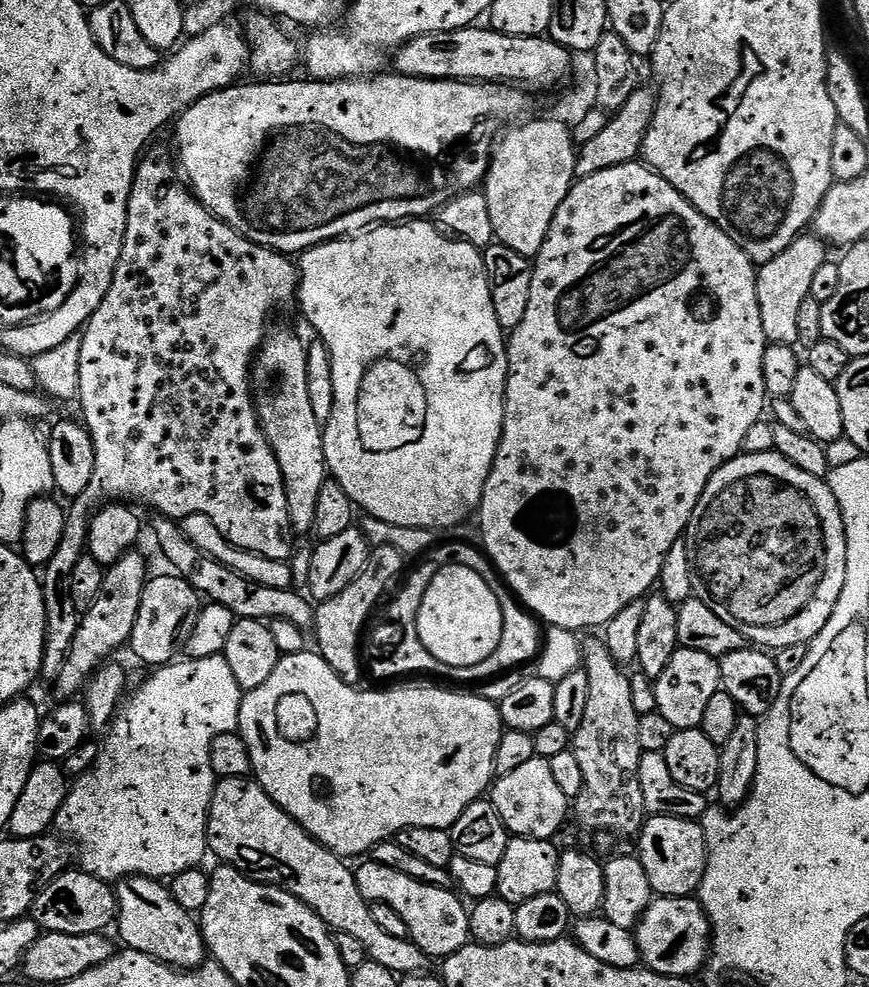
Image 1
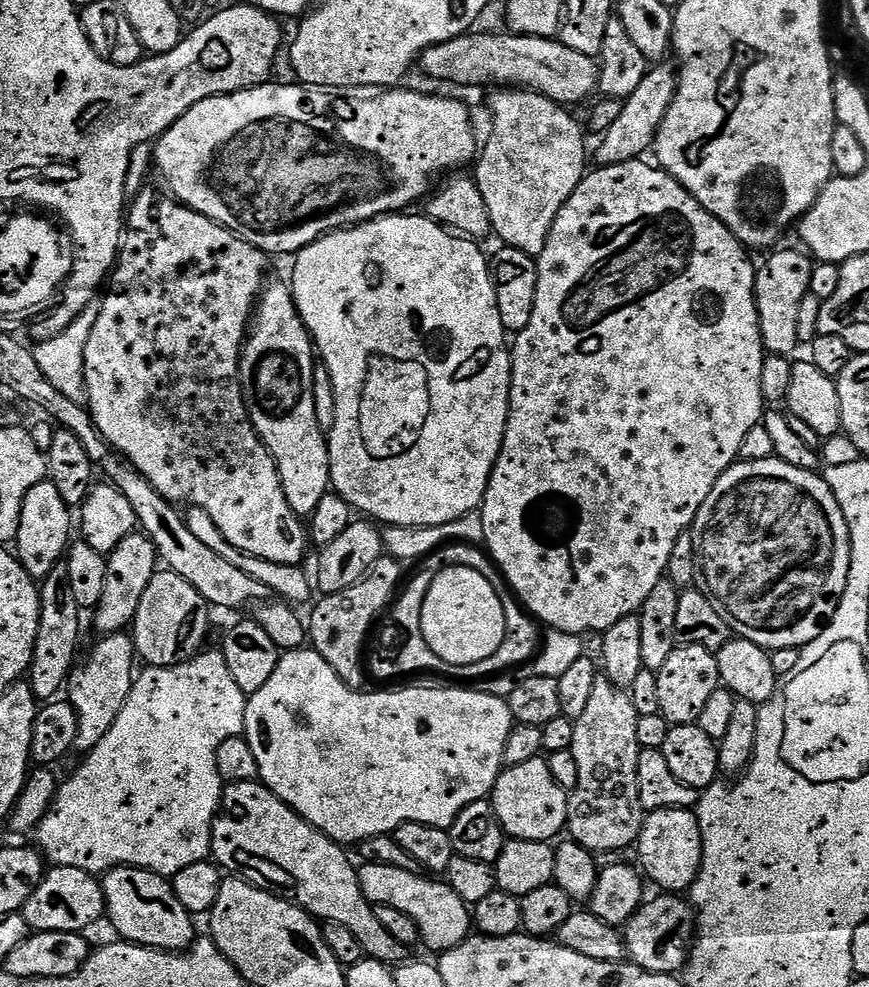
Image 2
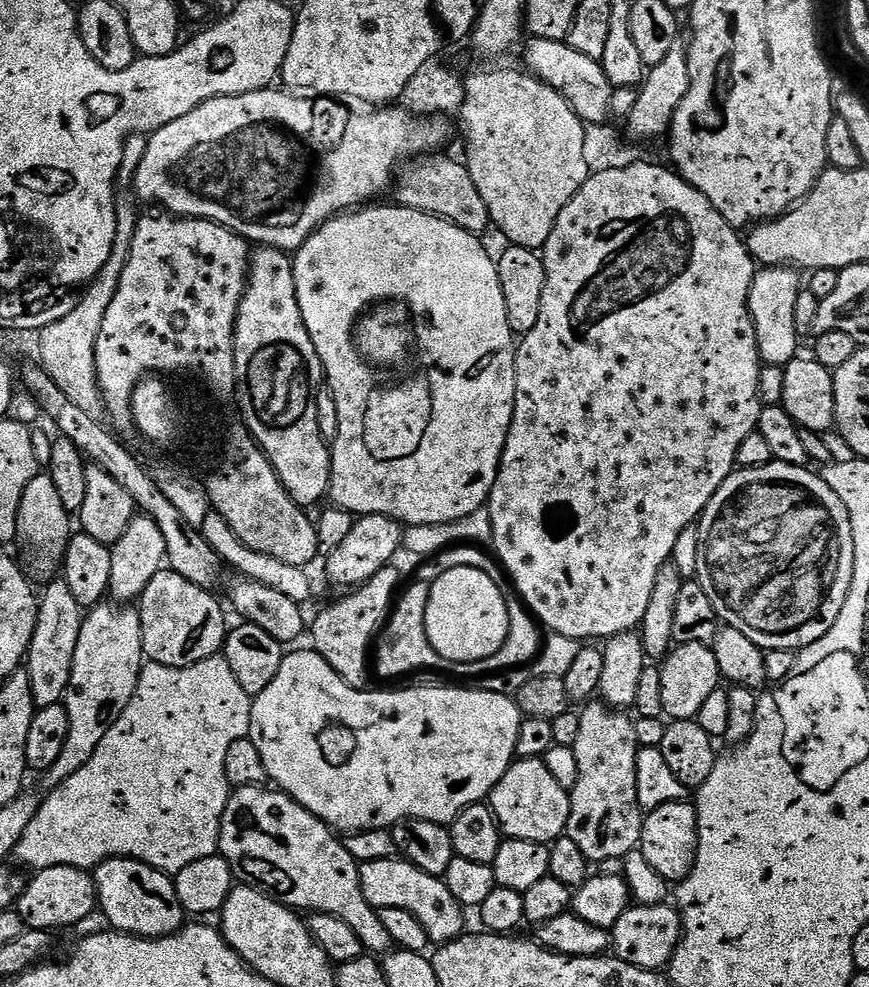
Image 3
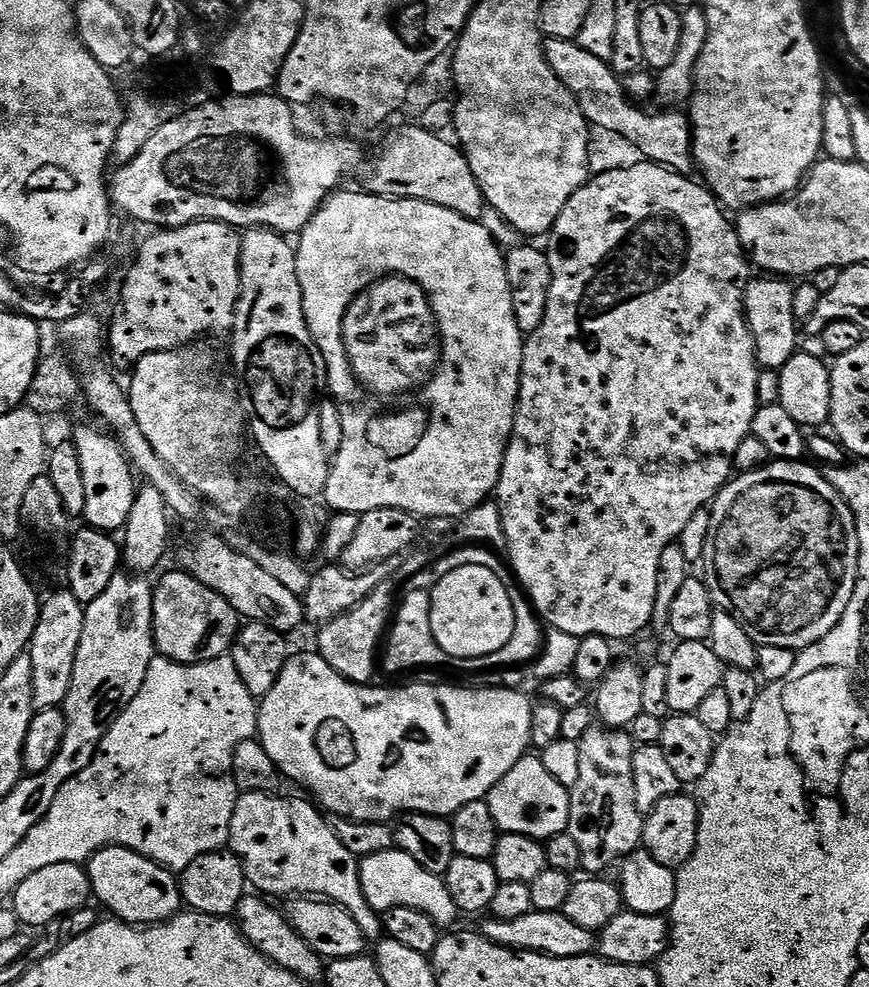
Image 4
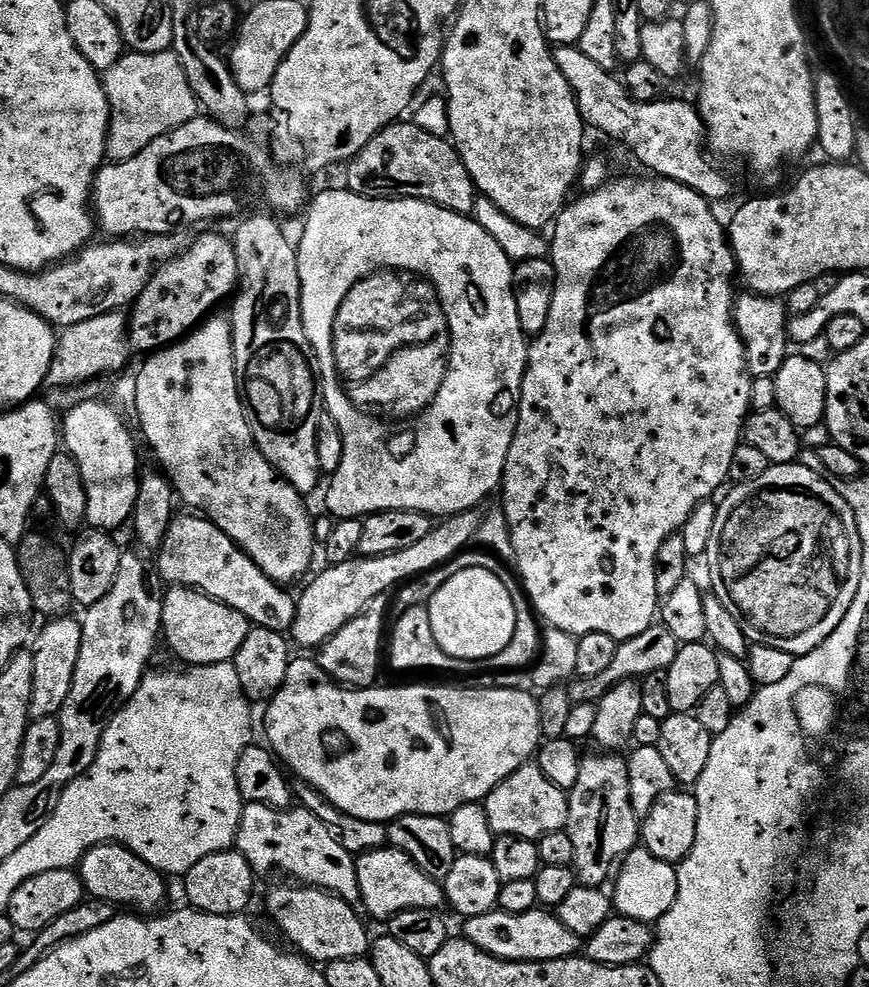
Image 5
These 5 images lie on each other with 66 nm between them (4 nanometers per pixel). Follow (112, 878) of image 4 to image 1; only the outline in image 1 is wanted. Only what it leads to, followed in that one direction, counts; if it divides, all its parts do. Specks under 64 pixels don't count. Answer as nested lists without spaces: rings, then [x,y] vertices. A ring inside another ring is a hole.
[[[126,876],[115,885],[115,890],[116,924],[120,928],[120,940],[124,943],[121,945],[125,949],[161,960],[177,970],[204,967],[209,954],[197,917],[174,902],[171,887],[167,883],[145,876]]]

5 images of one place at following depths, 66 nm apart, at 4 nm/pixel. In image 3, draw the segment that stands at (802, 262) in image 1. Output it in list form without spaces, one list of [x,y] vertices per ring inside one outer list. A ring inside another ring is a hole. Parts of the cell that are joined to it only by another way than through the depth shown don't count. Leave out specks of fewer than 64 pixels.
[[[764,266],[756,273],[748,291],[748,309],[752,315],[752,325],[756,331],[756,341],[760,351],[760,359],[764,364],[786,365],[797,359],[800,348],[801,333],[796,330],[794,322],[794,305],[798,303],[798,294],[802,291],[801,273],[792,266]]]

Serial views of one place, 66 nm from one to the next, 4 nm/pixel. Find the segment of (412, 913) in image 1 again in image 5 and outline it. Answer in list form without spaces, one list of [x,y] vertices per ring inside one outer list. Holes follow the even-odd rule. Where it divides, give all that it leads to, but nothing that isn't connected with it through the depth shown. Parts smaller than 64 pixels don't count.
[[[391,846],[363,853],[356,861],[356,881],[360,887],[360,904],[363,911],[368,911],[372,916],[387,918],[395,912],[411,908],[439,909],[445,903],[441,881],[422,874],[422,870],[418,870],[418,866],[414,866],[414,862],[406,858],[406,854]]]

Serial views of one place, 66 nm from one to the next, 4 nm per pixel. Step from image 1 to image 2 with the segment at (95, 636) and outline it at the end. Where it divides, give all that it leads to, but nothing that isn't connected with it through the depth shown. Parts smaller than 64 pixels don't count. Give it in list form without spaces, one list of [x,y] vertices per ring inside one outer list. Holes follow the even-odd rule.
[[[140,530],[122,538],[116,549],[107,553],[106,559],[106,582],[102,589],[102,598],[94,609],[97,633],[100,634],[124,632],[131,625],[132,619],[138,614],[138,602],[142,602],[142,593],[146,586],[150,586],[150,578],[154,578],[158,571],[156,548],[150,537]]]

